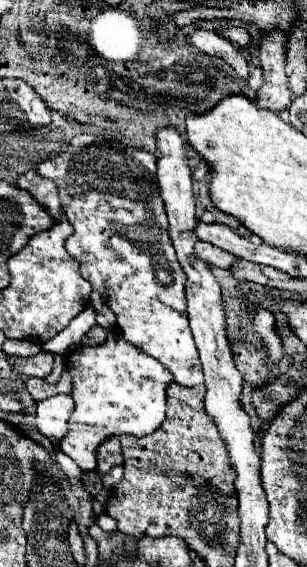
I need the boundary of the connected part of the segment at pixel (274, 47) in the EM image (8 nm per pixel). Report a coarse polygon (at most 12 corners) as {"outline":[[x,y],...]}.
{"outline":[[263,31],[259,65],[265,75],[257,105],[291,105],[285,73],[285,31]]}

